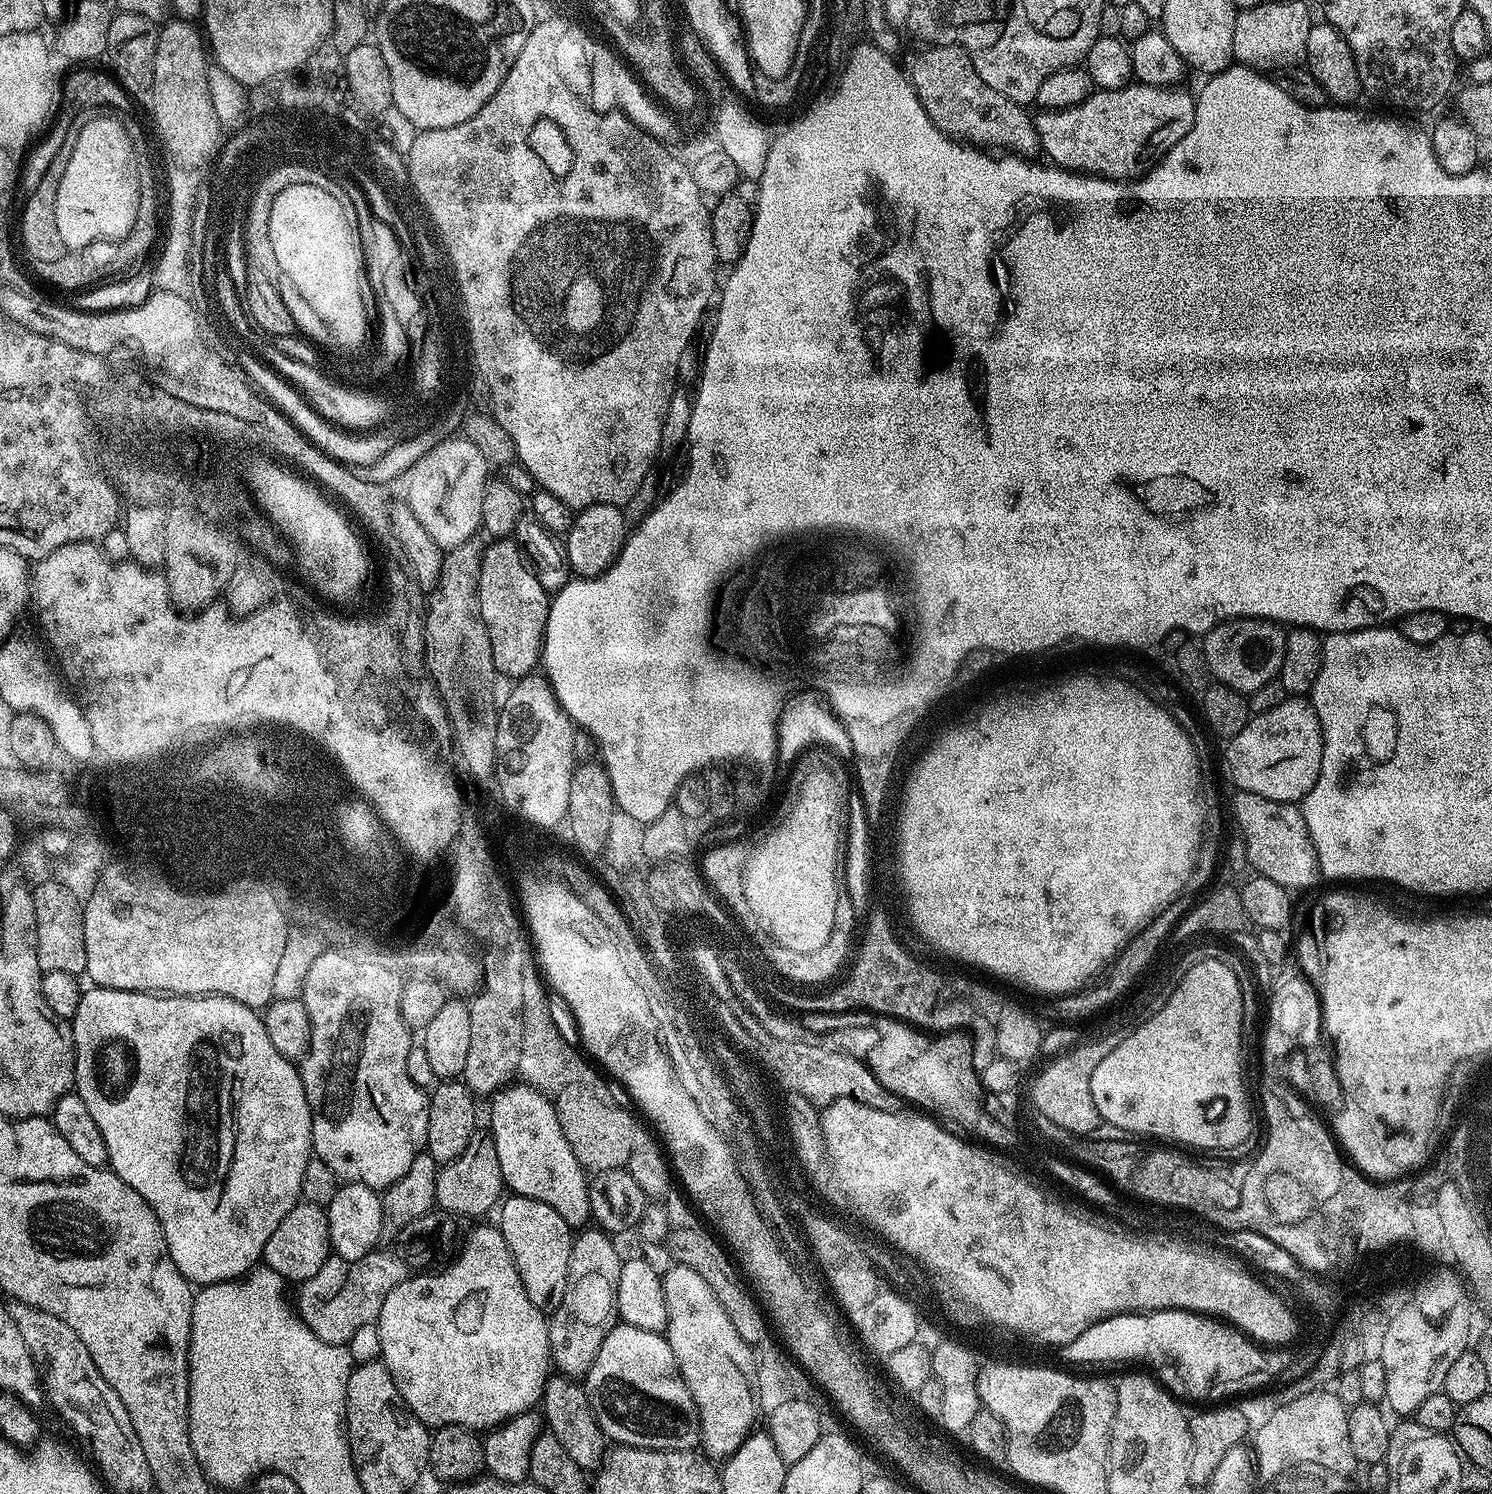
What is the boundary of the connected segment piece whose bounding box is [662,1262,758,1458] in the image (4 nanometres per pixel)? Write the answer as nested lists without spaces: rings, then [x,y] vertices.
[[[676,1262],[672,1266],[662,1272],[668,1315],[666,1339],[700,1415],[703,1451],[712,1458],[727,1458],[754,1428],[758,1400],[756,1404],[752,1380],[744,1369],[753,1367],[754,1353],[734,1330],[734,1322],[715,1296],[715,1287],[688,1265]]]

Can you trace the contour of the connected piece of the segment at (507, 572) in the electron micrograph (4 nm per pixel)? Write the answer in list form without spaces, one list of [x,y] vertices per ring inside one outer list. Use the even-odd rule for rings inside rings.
[[[496,538],[491,543],[480,554],[476,597],[480,600],[482,622],[486,622],[486,634],[490,634],[494,666],[501,677],[530,676],[535,669],[532,667],[539,663],[550,596],[532,573],[515,539]]]

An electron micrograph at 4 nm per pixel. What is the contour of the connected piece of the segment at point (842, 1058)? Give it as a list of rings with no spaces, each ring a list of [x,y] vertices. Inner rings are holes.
[[[766,1038],[765,1046],[768,1052],[775,1052],[776,1066],[787,1075],[789,1083],[798,1088],[798,1091],[807,1098],[812,1098],[816,1104],[832,1103],[835,1100],[847,1100],[849,1098],[870,1106],[874,1110],[882,1112],[899,1112],[902,1102],[892,1093],[887,1092],[874,1078],[874,1074],[868,1069],[867,1063],[862,1060],[850,1058],[844,1052],[826,1054],[815,1044],[812,1048],[806,1046],[774,1041]]]

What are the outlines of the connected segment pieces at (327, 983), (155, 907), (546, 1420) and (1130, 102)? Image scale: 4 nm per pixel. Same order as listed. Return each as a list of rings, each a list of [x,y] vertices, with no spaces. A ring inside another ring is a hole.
[[[336,946],[315,953],[306,971],[299,999],[304,1001],[310,1020],[310,1042],[299,1061],[298,1071],[312,1115],[315,1159],[326,1162],[340,1182],[386,1190],[410,1170],[410,1162],[426,1148],[429,1093],[414,1086],[410,1074],[406,1074],[406,1058],[410,1058],[414,1040],[402,1018],[403,985],[398,974],[388,972],[388,968],[380,968],[380,964],[373,964],[367,958],[355,960],[339,952]]]
[[[119,866],[105,867],[94,892],[84,905],[84,929],[86,930],[86,976],[97,988],[113,988],[123,992],[151,992],[153,994],[171,994],[174,996],[229,996],[234,1002],[242,1002],[247,1008],[263,1010],[274,999],[274,977],[277,976],[278,962],[286,947],[289,932],[288,920],[274,902],[272,894],[265,894],[263,890],[253,891],[245,886],[232,889],[227,895],[198,896],[176,891],[160,881],[144,881],[135,876],[123,873]]]
[[[567,1374],[549,1375],[544,1387],[544,1399],[542,1401],[542,1420],[547,1431],[558,1438],[558,1443],[566,1449],[566,1454],[574,1458],[574,1462],[585,1470],[599,1469],[605,1455],[606,1437],[596,1420],[594,1410],[588,1401],[585,1385],[579,1379]]]
[[[1133,82],[1125,88],[1093,91],[1080,104],[1069,108],[1049,108],[1040,110],[1034,116],[1034,136],[1040,139],[1044,152],[1053,165],[1073,172],[1106,176],[1109,180],[1126,180],[1139,177],[1148,171],[1153,164],[1168,155],[1182,138],[1194,126],[1196,113],[1196,96],[1183,92],[1183,87],[1169,86],[1159,88],[1149,84]]]

